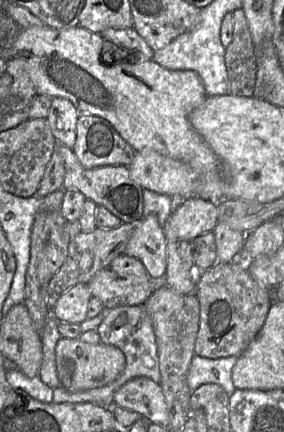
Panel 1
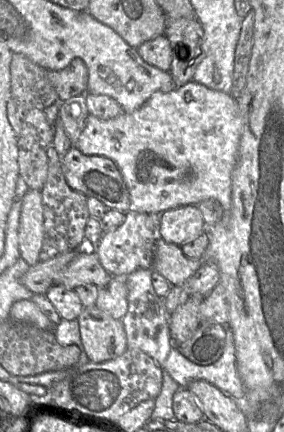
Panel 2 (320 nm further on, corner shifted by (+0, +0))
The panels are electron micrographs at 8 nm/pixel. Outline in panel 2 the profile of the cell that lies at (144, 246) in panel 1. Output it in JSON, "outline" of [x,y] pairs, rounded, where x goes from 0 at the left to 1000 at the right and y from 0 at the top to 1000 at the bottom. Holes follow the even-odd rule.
{"outline":[[[454,486],[440,512],[363,542],[338,572],[338,588],[363,620],[391,639],[454,637],[486,623],[539,623],[556,542],[535,532],[525,495]]]}

